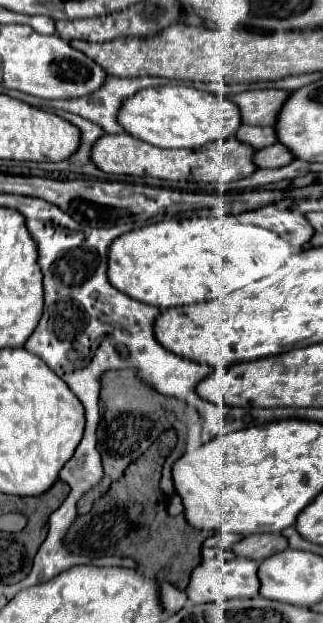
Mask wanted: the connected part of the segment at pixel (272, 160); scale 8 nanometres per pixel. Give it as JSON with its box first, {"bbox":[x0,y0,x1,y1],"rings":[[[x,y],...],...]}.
{"bbox":[254,143,296,169],"rings":[[[276,143],[276,145],[270,145],[266,149],[260,149],[256,151],[254,155],[254,163],[262,169],[270,169],[270,167],[284,167],[288,163],[292,163],[296,157],[294,153],[282,145],[282,143]]]}

